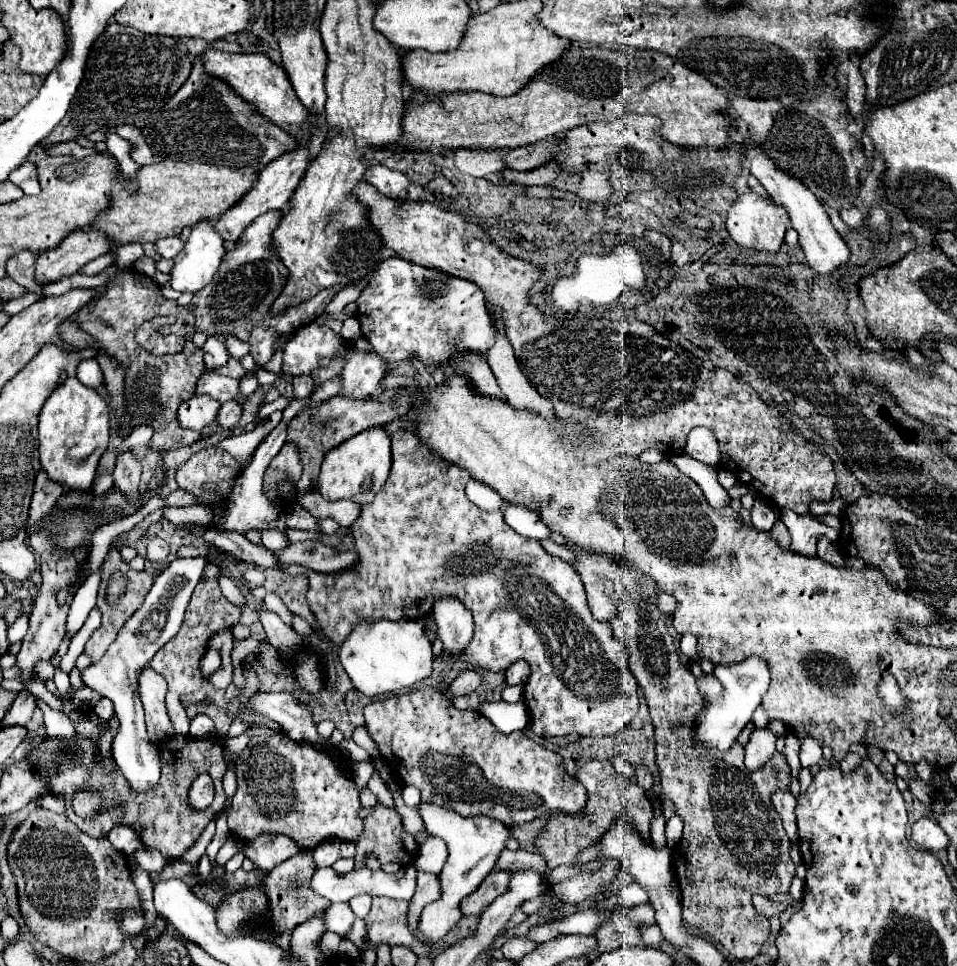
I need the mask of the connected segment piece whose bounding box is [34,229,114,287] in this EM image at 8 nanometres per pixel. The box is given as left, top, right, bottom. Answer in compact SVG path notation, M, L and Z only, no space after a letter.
M80 229L78 233L70 233L70 237L64 237L58 249L38 253L34 279L38 281L38 285L46 287L62 277L76 275L80 267L110 249L114 249L114 245L108 243L104 233L98 233L94 229Z

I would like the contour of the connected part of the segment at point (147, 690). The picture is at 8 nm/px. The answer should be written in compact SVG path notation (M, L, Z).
M148 667L138 677L138 691L146 711L146 727L148 727L150 741L160 745L162 741L168 741L168 737L176 735L170 715L166 711L166 703L164 703L166 681L164 677L160 677Z

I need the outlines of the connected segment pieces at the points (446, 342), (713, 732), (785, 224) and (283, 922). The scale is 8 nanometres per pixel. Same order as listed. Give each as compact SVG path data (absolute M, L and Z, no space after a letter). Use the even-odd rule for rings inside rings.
M390 257L378 265L374 277L362 289L356 303L358 303L358 321L362 325L362 335L372 343L376 353L388 363L408 361L410 355L418 355L418 359L424 365L434 367L446 361L446 357L450 357L450 353L454 353L456 349L486 353L494 345L496 329L492 327L490 315L486 315L484 291L478 285L466 279L450 277L446 273L408 263L398 257Z
M746 657L738 665L718 665L714 667L714 675L724 685L724 695L720 695L716 701L706 703L706 707L696 717L696 735L702 743L718 747L718 749L730 749L730 745L738 739L744 725L752 719L752 713L762 703L762 697L766 695L770 687L770 671L762 657Z
M746 193L742 195L728 211L726 219L726 229L730 237L734 239L736 245L754 249L754 251L766 251L766 253L778 253L782 243L784 243L784 233L790 227L790 219L784 207L762 199L756 193Z
M300 851L298 855L290 857L282 865L276 865L270 873L262 877L262 887L268 897L266 933L270 933L270 937L274 939L278 939L284 931L288 929L292 931L296 925L308 921L316 913L322 913L324 909L330 907L330 901L326 901L324 897L318 897L318 893L310 889L310 877L314 875L314 865L310 865L312 861L310 857L312 857L312 851Z

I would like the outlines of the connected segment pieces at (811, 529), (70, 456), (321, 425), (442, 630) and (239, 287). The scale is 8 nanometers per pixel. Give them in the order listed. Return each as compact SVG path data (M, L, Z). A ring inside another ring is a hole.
M780 511L780 517L792 535L790 549L808 557L816 555L816 545L820 537L828 537L830 541L834 541L836 539L834 533L840 533L838 529L830 529L828 525L822 525L822 521L818 521L818 517L814 515L804 517L794 511Z
M68 377L46 399L38 423L40 463L48 477L70 489L88 489L92 485L98 461L110 439L110 407L100 391L82 385L76 377Z
M400 391L396 395L394 401L354 401L348 397L340 397L334 395L328 401L324 401L318 411L314 415L310 413L298 413L290 423L288 423L288 435L286 435L286 443L292 443L298 447L298 457L302 461L302 477L298 481L298 491L312 491L316 489L316 481L318 481L318 471L320 465L326 457L328 451L332 451L334 447L338 447L340 443L344 443L348 437L354 437L370 427L378 427L382 423L388 423L392 419L400 419L408 413L410 403L414 401L412 395L408 395L406 391Z
M444 597L442 601L434 603L434 611L430 613L430 617L438 625L438 637L444 643L444 651L450 657L460 655L472 641L472 613L466 611L466 607L458 599Z
M268 211L264 215L260 215L238 239L236 249L226 253L218 273L214 275L214 281L210 281L210 285L206 285L204 289L200 289L194 299L192 305L196 305L196 329L208 333L208 335L220 335L220 333L232 333L238 339L246 341L250 345L250 355L254 357L256 365L266 365L274 353L274 343L280 337L286 337L294 331L298 331L300 327L316 321L326 305L336 297L338 291L350 287L350 285L334 285L326 291L320 291L316 297L304 301L302 305L296 307L288 307L280 313L272 313L270 307L272 303L278 299L278 295L282 293L282 289L286 287L286 277L288 277L288 269L286 265L282 265L272 233L278 227L278 223L282 221L284 213L282 211Z

